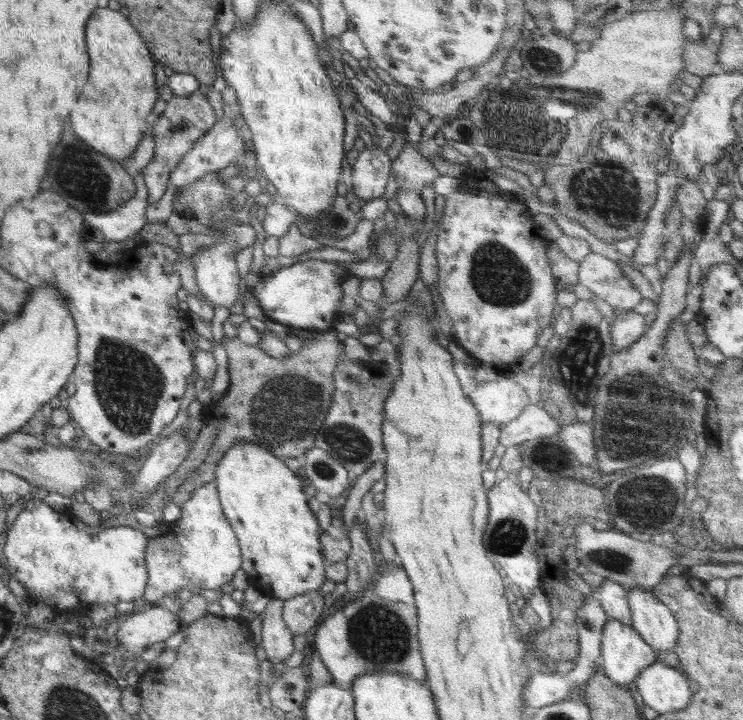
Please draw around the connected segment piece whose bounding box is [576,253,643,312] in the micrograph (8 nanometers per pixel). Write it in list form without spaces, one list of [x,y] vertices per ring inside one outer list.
[[[591,253],[579,264],[577,283],[590,289],[608,305],[626,312],[633,310],[643,301],[642,294],[623,275],[616,262],[600,254]]]

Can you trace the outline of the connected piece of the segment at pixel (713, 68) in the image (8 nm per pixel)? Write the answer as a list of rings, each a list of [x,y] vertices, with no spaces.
[[[689,40],[684,46],[682,59],[684,70],[702,78],[725,72],[722,66],[718,65],[718,55],[714,48],[708,43],[699,44]]]

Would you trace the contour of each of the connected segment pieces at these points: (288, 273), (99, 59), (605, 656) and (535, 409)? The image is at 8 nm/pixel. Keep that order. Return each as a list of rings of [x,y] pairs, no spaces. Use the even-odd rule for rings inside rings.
[[[311,259],[261,276],[253,295],[263,313],[272,321],[307,330],[333,330],[340,314],[342,284],[351,276],[344,263]]]
[[[105,4],[102,10],[94,12],[94,20],[90,20],[90,32],[86,32],[86,36],[90,36],[86,44],[90,44],[90,56],[94,56],[94,72],[90,72],[90,84],[86,84],[86,92],[82,92],[82,102],[78,102],[78,112],[74,112],[72,130],[84,144],[94,148],[108,160],[121,164],[134,154],[138,142],[145,135],[144,132],[150,128],[152,108],[159,97],[154,77],[155,62],[140,32],[124,14],[108,10]]]
[[[611,619],[607,621],[601,638],[600,667],[607,678],[618,686],[629,686],[638,674],[654,664],[657,653],[646,644],[632,626]]]
[[[530,401],[518,415],[518,418],[500,426],[499,444],[505,446],[519,446],[523,442],[536,440],[540,437],[558,435],[562,425],[541,407]]]

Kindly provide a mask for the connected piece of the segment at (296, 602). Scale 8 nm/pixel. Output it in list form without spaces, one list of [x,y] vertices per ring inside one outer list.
[[[312,590],[285,600],[282,618],[292,635],[304,635],[318,623],[322,610],[323,596],[319,590]]]

